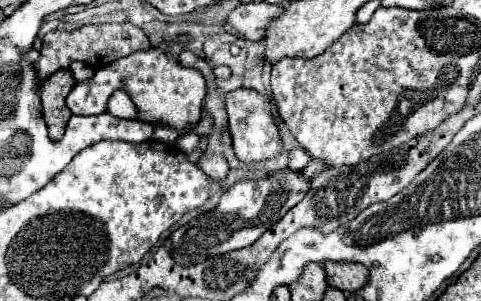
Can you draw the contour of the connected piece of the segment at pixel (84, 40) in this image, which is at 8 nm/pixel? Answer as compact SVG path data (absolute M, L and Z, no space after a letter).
M114 22L114 24L88 24L78 30L54 30L44 36L44 46L40 50L40 60L34 64L38 70L38 78L46 80L50 74L56 70L64 70L70 66L70 62L80 60L86 62L90 68L100 68L106 64L112 64L114 60L122 56L130 56L132 52L138 50L148 50L150 42L148 36L134 24L130 22Z

